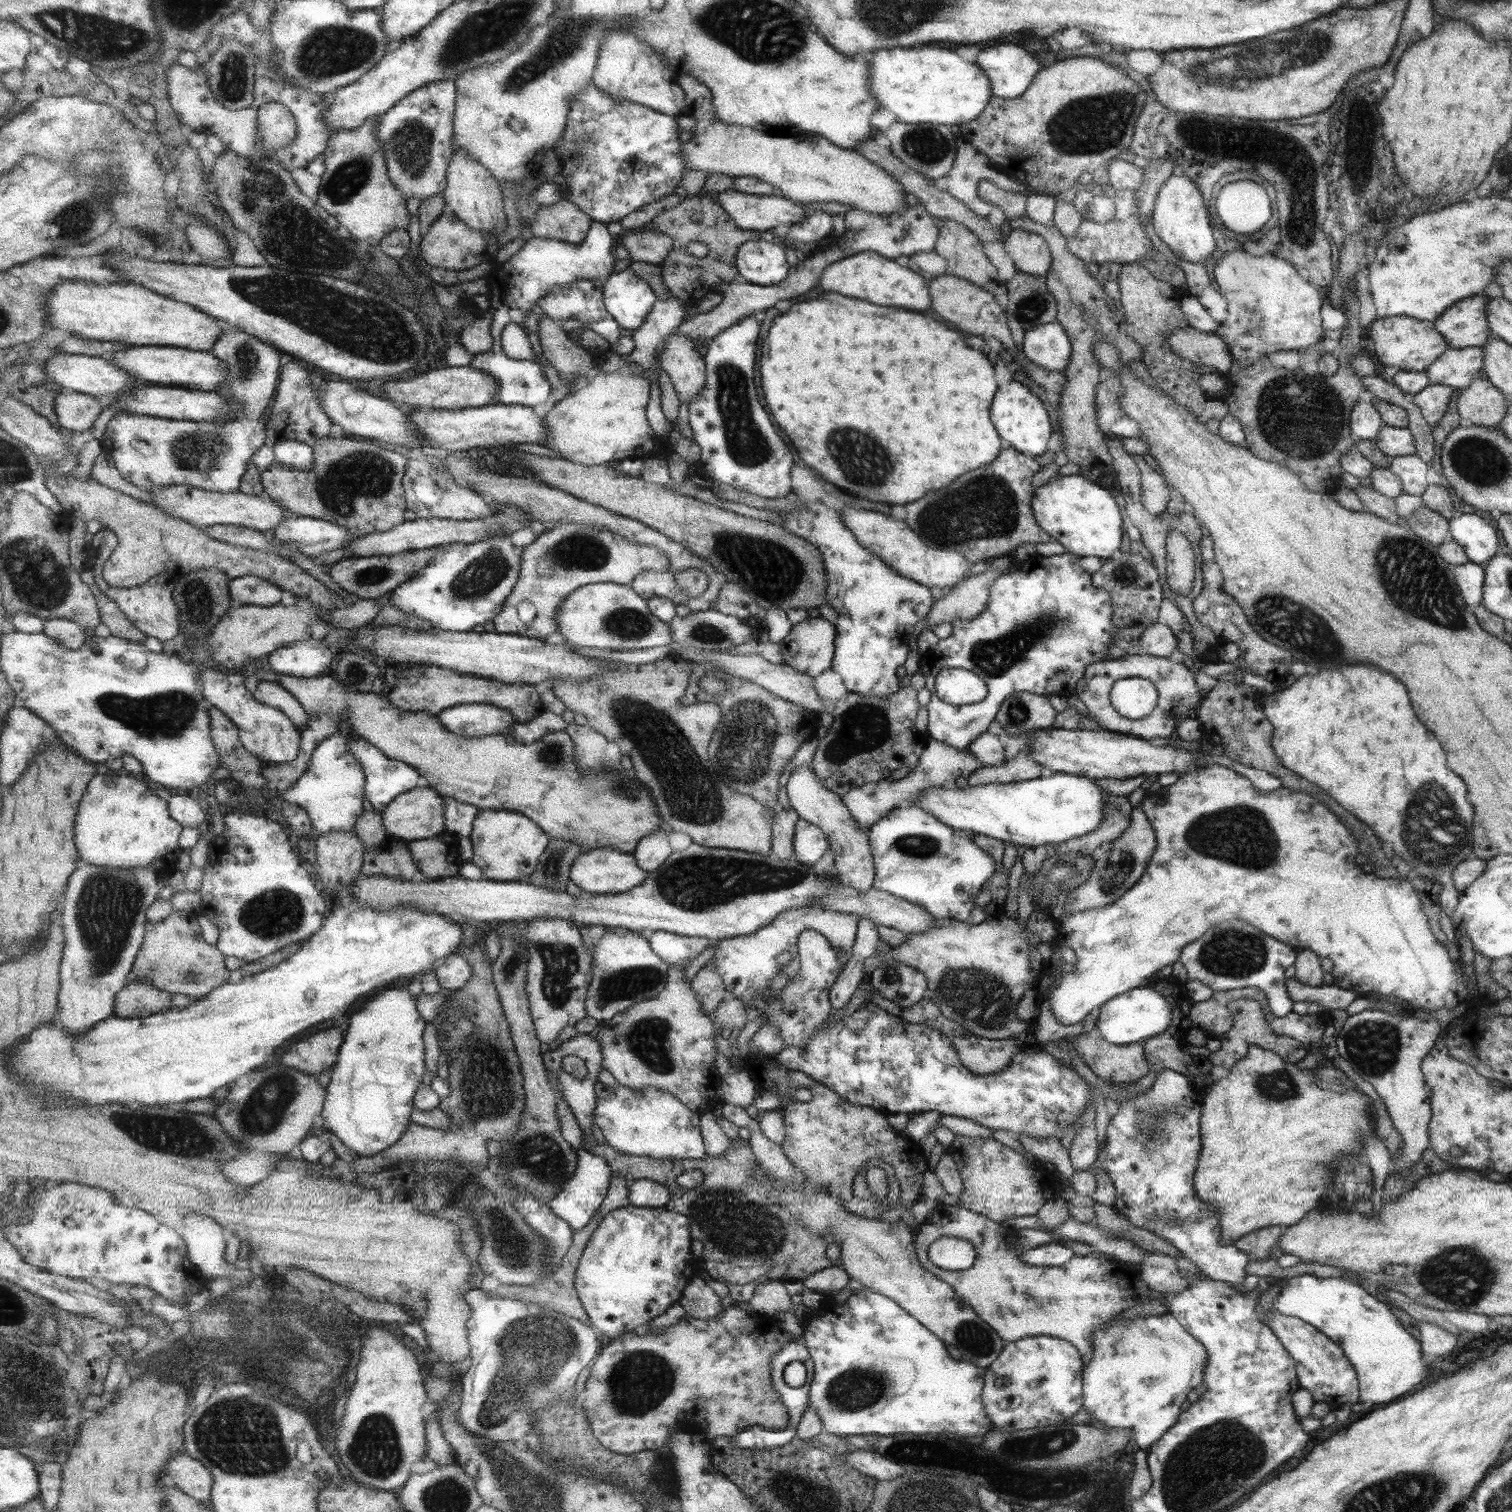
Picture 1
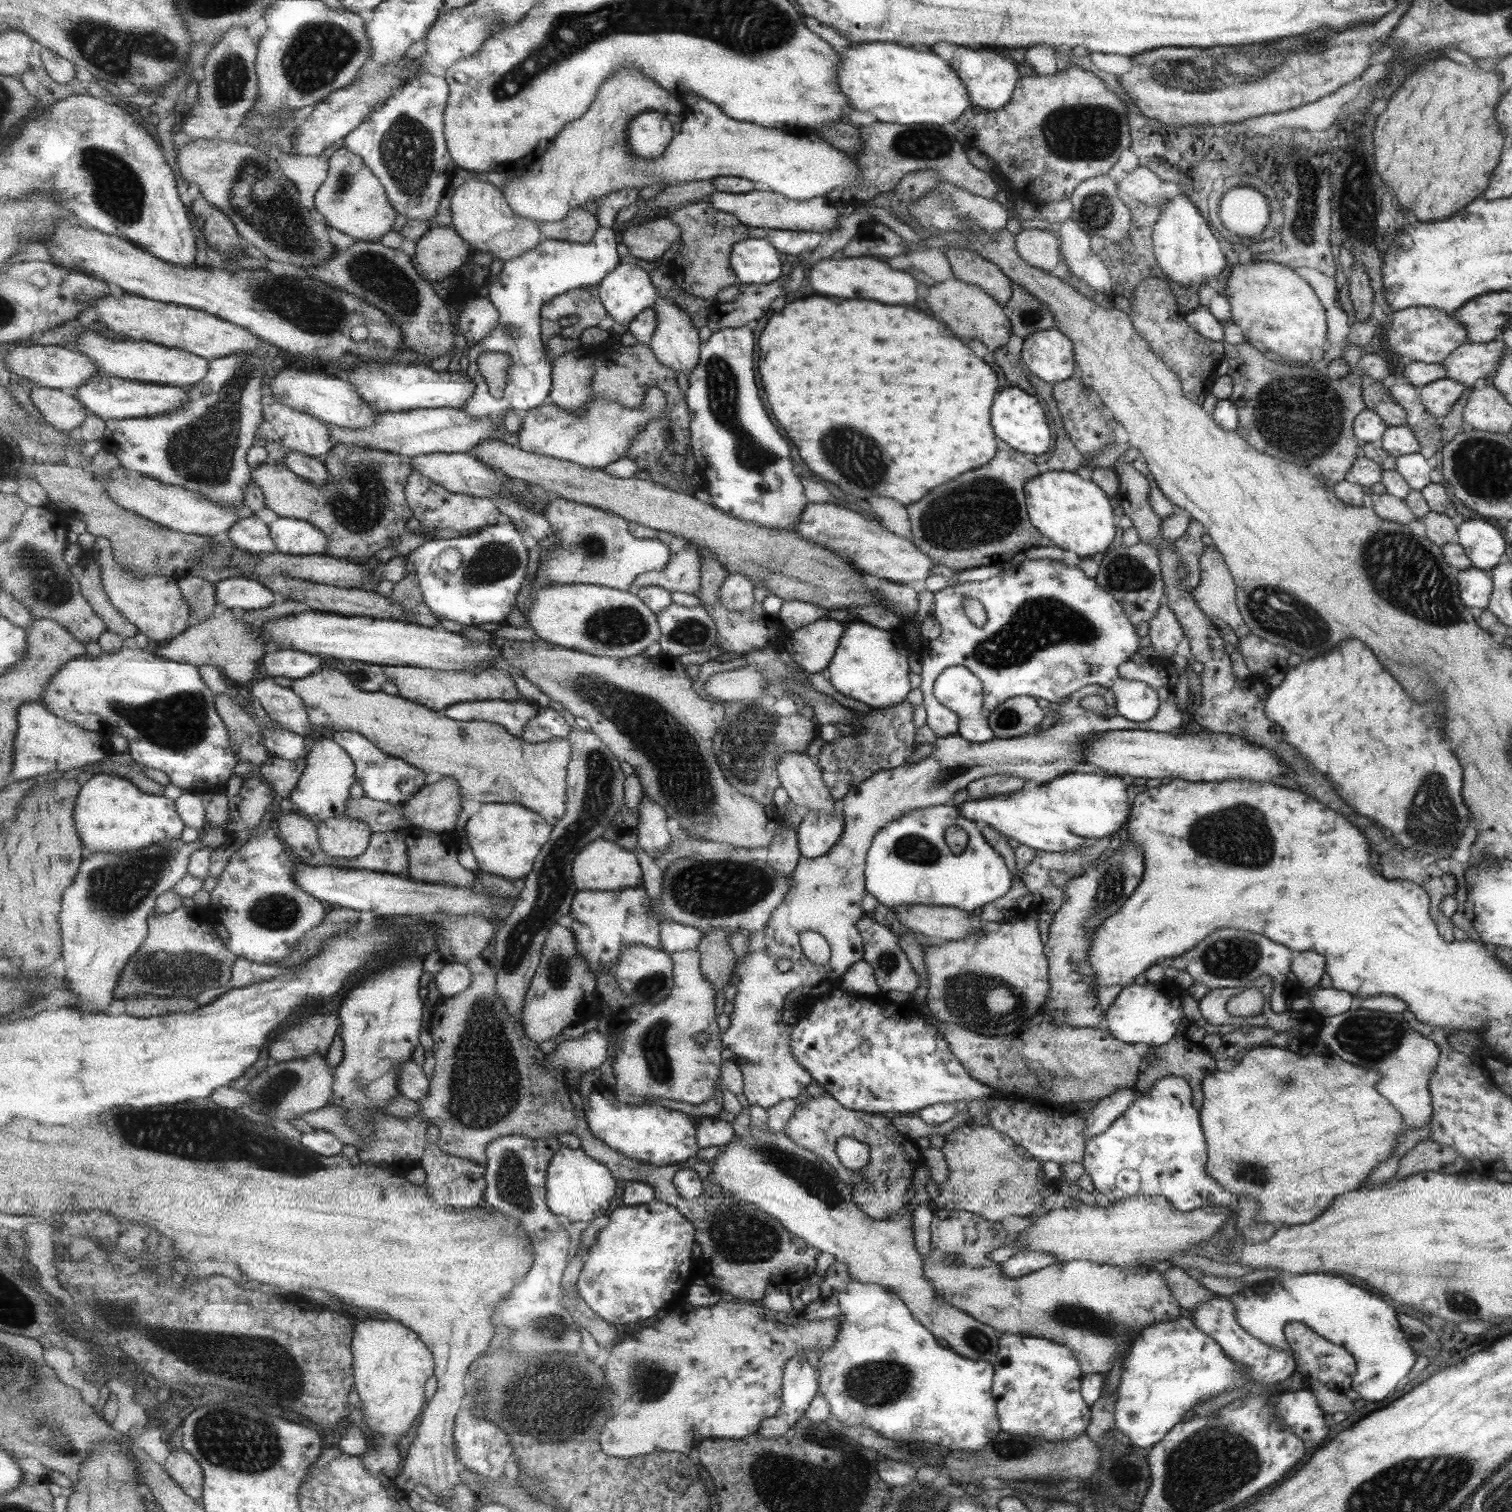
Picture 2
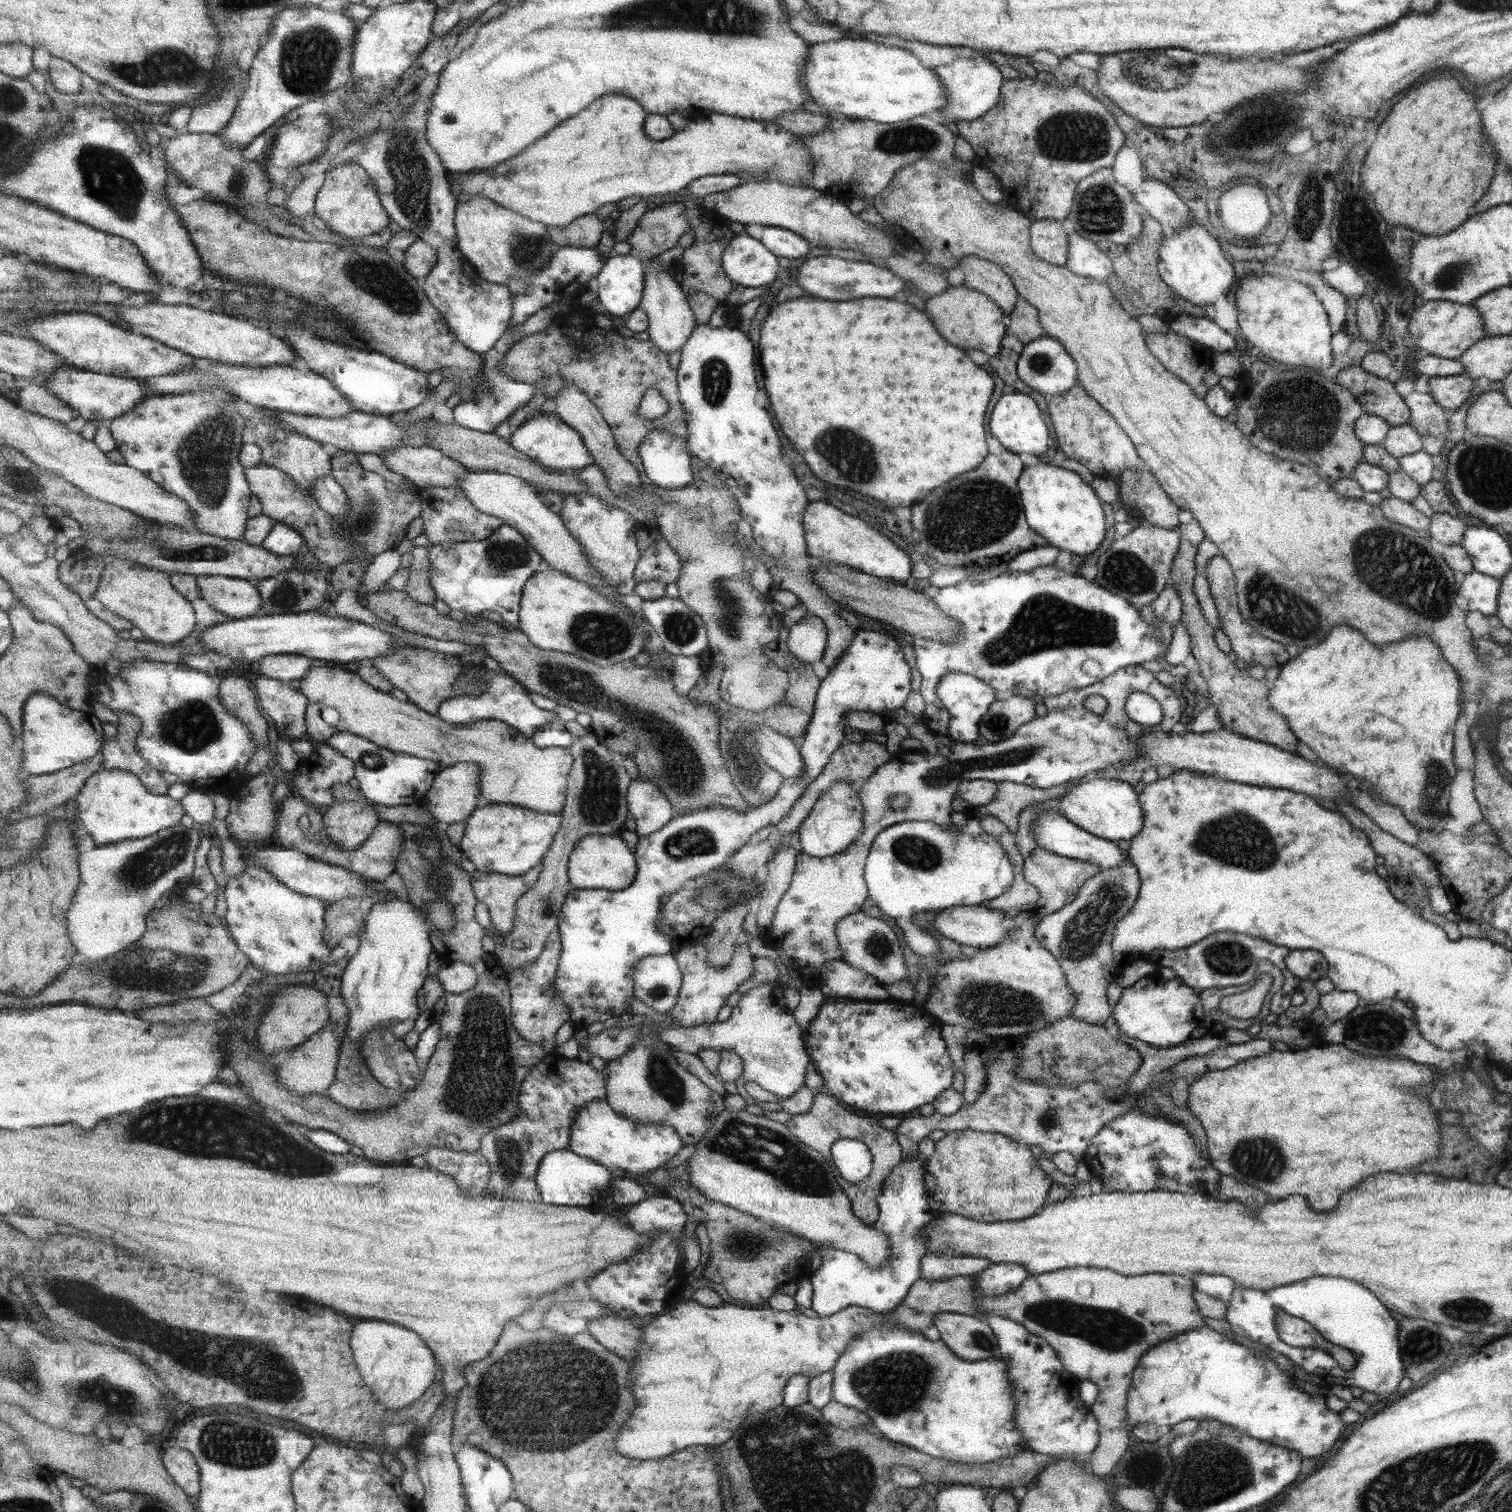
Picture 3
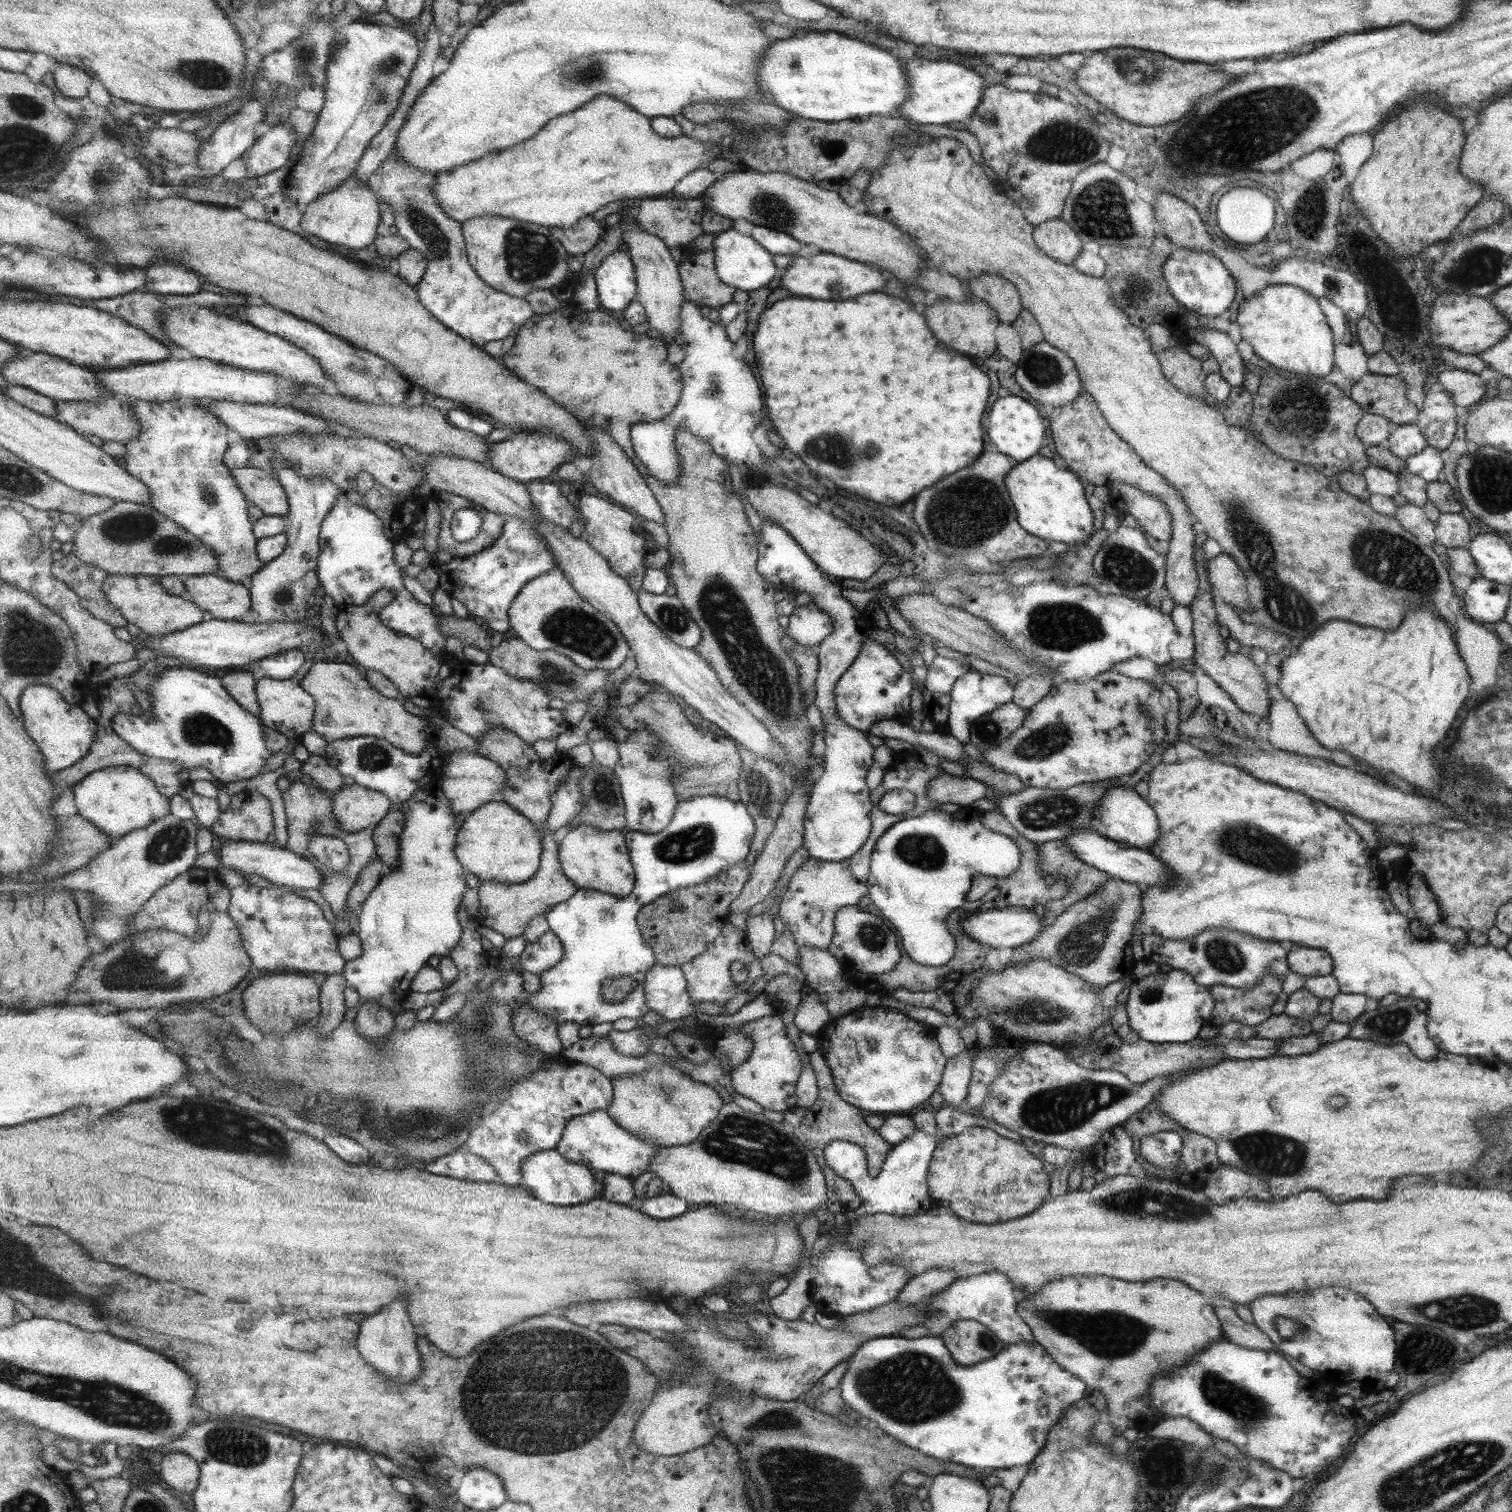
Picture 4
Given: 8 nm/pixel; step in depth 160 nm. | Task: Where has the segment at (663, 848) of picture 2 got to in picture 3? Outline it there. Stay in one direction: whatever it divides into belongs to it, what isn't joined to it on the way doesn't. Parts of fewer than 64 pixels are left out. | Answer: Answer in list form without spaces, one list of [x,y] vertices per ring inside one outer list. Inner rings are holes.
[[[637,777],[627,796],[630,815],[636,822],[636,834],[641,838],[659,832],[675,818],[673,804],[658,784]]]

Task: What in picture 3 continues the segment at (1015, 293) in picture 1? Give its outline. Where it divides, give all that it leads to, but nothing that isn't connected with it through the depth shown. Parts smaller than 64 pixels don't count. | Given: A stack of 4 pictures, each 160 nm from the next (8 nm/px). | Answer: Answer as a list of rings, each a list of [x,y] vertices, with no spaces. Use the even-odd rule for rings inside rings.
[[[1021,297],[1015,302],[1015,311],[1008,315],[1007,322],[1007,335],[1017,337],[1022,345],[1045,336],[1037,319],[1037,310]]]

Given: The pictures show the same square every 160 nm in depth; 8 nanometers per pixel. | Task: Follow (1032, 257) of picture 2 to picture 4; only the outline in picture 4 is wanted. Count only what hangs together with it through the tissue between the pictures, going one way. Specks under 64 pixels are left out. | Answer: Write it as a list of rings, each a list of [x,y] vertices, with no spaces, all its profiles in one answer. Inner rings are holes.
[[[1061,218],[1035,226],[1033,239],[1047,256],[1058,263],[1071,265],[1081,252],[1082,239]]]

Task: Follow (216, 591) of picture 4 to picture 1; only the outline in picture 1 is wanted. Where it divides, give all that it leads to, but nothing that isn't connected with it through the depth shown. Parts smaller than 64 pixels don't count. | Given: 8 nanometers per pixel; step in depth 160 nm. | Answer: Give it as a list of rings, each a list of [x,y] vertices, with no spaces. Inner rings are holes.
[[[245,576],[233,579],[230,583],[233,607],[247,605],[270,607],[283,600],[283,589],[265,579]]]

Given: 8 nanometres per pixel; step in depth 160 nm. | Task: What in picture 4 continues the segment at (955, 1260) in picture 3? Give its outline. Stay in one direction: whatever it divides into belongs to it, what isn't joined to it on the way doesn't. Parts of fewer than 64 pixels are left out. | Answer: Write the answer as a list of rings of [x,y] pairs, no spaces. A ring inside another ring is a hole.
[[[927,1270],[925,1273],[917,1274],[917,1277],[909,1279],[895,1299],[897,1302],[905,1304],[917,1304],[924,1296],[935,1295],[937,1292],[943,1291],[955,1279],[957,1277],[953,1271]]]

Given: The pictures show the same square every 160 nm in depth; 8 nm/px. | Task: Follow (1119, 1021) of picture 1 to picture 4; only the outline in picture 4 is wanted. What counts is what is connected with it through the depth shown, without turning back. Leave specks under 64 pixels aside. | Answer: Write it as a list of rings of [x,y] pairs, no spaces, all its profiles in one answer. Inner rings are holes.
[[[1169,969],[1167,972],[1159,970],[1144,976],[1129,984],[1129,993],[1126,998],[1126,1015],[1128,1025],[1136,1032],[1139,1039],[1143,1039],[1155,1044],[1163,1043],[1186,1043],[1198,1036],[1205,1020],[1210,1018],[1214,1010],[1214,999],[1209,996],[1207,988],[1201,983],[1194,981],[1194,978],[1184,970]]]

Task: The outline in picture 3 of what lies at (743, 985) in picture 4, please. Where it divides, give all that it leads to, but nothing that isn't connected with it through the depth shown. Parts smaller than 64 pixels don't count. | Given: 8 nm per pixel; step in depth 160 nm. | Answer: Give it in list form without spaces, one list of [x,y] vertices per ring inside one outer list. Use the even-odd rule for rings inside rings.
[[[743,939],[735,942],[731,960],[725,968],[714,969],[707,964],[708,952],[703,944],[695,944],[691,948],[677,950],[675,956],[684,974],[678,1005],[667,1014],[679,1022],[675,1026],[692,1027],[715,1022],[715,1016],[717,1016],[719,1008],[725,1004],[727,996],[733,994],[737,990],[737,986],[741,982],[745,982],[753,973],[751,964],[753,956],[749,953],[747,944],[743,942]]]

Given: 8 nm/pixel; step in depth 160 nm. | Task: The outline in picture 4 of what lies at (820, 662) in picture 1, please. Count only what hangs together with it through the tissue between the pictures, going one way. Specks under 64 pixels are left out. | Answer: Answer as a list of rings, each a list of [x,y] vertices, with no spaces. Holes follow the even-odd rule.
[[[813,603],[795,606],[788,616],[786,636],[790,636],[797,644],[811,647],[832,633],[832,620],[830,616]]]

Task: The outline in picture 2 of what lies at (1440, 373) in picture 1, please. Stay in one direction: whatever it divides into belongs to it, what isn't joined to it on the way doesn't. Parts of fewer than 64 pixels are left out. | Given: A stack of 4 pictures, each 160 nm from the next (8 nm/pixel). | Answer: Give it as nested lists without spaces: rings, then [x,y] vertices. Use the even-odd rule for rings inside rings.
[[[1503,341],[1465,342],[1441,362],[1445,377],[1472,386],[1477,378],[1492,378],[1505,352]]]

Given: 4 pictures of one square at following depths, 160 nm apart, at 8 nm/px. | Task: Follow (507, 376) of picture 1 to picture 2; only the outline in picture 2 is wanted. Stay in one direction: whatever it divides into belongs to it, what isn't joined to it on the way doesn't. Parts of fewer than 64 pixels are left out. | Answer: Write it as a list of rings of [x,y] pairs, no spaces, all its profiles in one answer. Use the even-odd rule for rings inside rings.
[[[600,227],[593,241],[587,244],[571,243],[553,239],[544,239],[542,244],[537,248],[526,252],[523,256],[518,256],[513,260],[505,263],[500,280],[492,282],[490,279],[487,284],[490,290],[489,296],[491,302],[495,304],[495,308],[499,310],[501,318],[497,330],[493,331],[487,342],[483,346],[469,347],[468,352],[463,357],[463,372],[472,378],[476,389],[474,395],[466,402],[463,409],[468,412],[471,418],[498,418],[502,414],[506,414],[510,410],[527,410],[537,408],[542,405],[545,400],[550,400],[550,392],[552,389],[552,373],[553,366],[547,360],[547,352],[545,344],[541,338],[541,320],[543,320],[542,309],[551,299],[569,293],[573,290],[585,286],[595,286],[609,274],[615,270],[621,263],[621,256],[617,254],[617,232],[610,228]],[[485,352],[509,354],[513,358],[513,365],[509,367],[508,385],[506,393],[502,398],[493,396],[490,393],[490,386],[487,384],[485,377],[479,369],[479,357]]]

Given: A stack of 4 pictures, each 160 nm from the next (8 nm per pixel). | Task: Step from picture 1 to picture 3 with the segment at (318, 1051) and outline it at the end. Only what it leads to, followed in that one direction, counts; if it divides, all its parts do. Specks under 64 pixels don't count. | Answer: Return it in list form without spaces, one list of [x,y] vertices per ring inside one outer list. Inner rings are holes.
[[[296,984],[288,986],[285,990],[277,990],[271,997],[266,1015],[256,1031],[259,1047],[269,1056],[283,1052],[286,1048],[296,1048],[318,1033],[328,1020],[327,995],[321,989],[315,990],[303,984]]]

